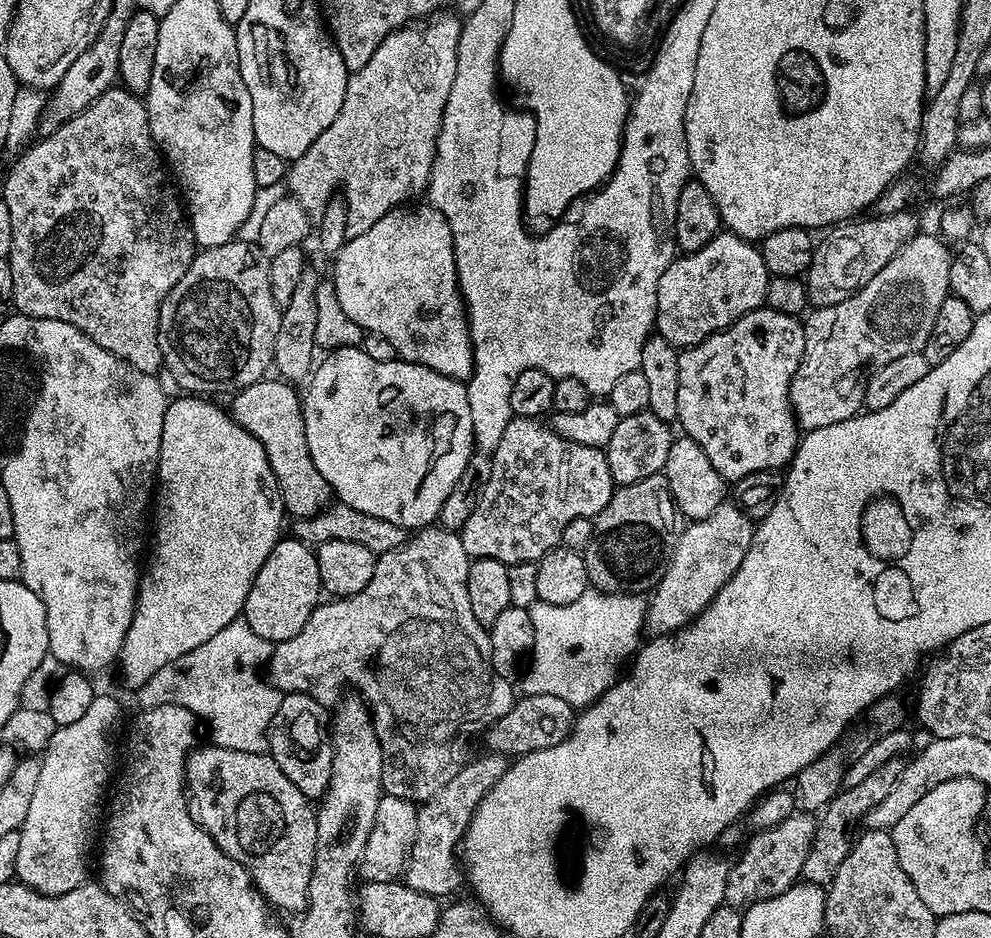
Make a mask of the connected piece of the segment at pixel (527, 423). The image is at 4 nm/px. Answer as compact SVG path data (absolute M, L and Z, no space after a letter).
M513 416L506 430L502 430L498 450L490 455L490 482L486 482L486 490L482 490L478 506L474 506L474 514L466 518L466 526L462 526L458 533L472 560L494 558L506 565L538 562L551 548L561 547L562 530L566 530L568 523L574 522L574 518L595 518L602 506L610 502L614 491L604 448L578 446L578 442L562 438L540 418Z

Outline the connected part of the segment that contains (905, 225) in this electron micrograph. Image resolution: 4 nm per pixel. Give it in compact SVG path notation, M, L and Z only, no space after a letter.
M905 210L889 216L869 215L869 220L856 218L851 222L841 223L827 233L824 241L815 245L812 253L812 265L806 273L808 302L813 309L834 306L848 300L865 282L873 276L906 242L918 234L916 216L912 210Z

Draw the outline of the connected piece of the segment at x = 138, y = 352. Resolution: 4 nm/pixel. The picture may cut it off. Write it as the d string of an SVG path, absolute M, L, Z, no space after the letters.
M114 86L106 90L102 98L98 98L86 110L82 110L82 114L70 118L62 127L54 130L54 134L40 136L13 160L16 161L4 180L2 198L6 202L6 210L10 210L10 227L14 229L14 242L10 242L10 254L6 259L13 275L13 294L10 300L12 304L16 303L15 311L21 316L70 322L70 326L78 326L82 334L98 342L102 350L110 350L110 354L122 358L122 362L143 372L159 373L164 362L162 350L158 347L158 318L162 302L170 294L170 290L178 286L182 274L190 270L190 262L196 256L198 245L192 233L192 226L188 222L181 193L174 187L166 161L150 134L147 103L127 88Z

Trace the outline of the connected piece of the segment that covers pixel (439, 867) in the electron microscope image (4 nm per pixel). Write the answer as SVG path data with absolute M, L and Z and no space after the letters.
M488 752L481 760L473 759L458 775L450 778L450 782L446 782L446 786L442 786L442 790L438 790L434 798L419 805L416 814L416 837L402 873L403 883L437 898L445 898L451 892L458 891L460 884L462 888L462 864L458 859L458 849L461 847L464 832L468 829L474 810L494 786L494 782L502 778L509 763L509 757L501 756L499 752Z

